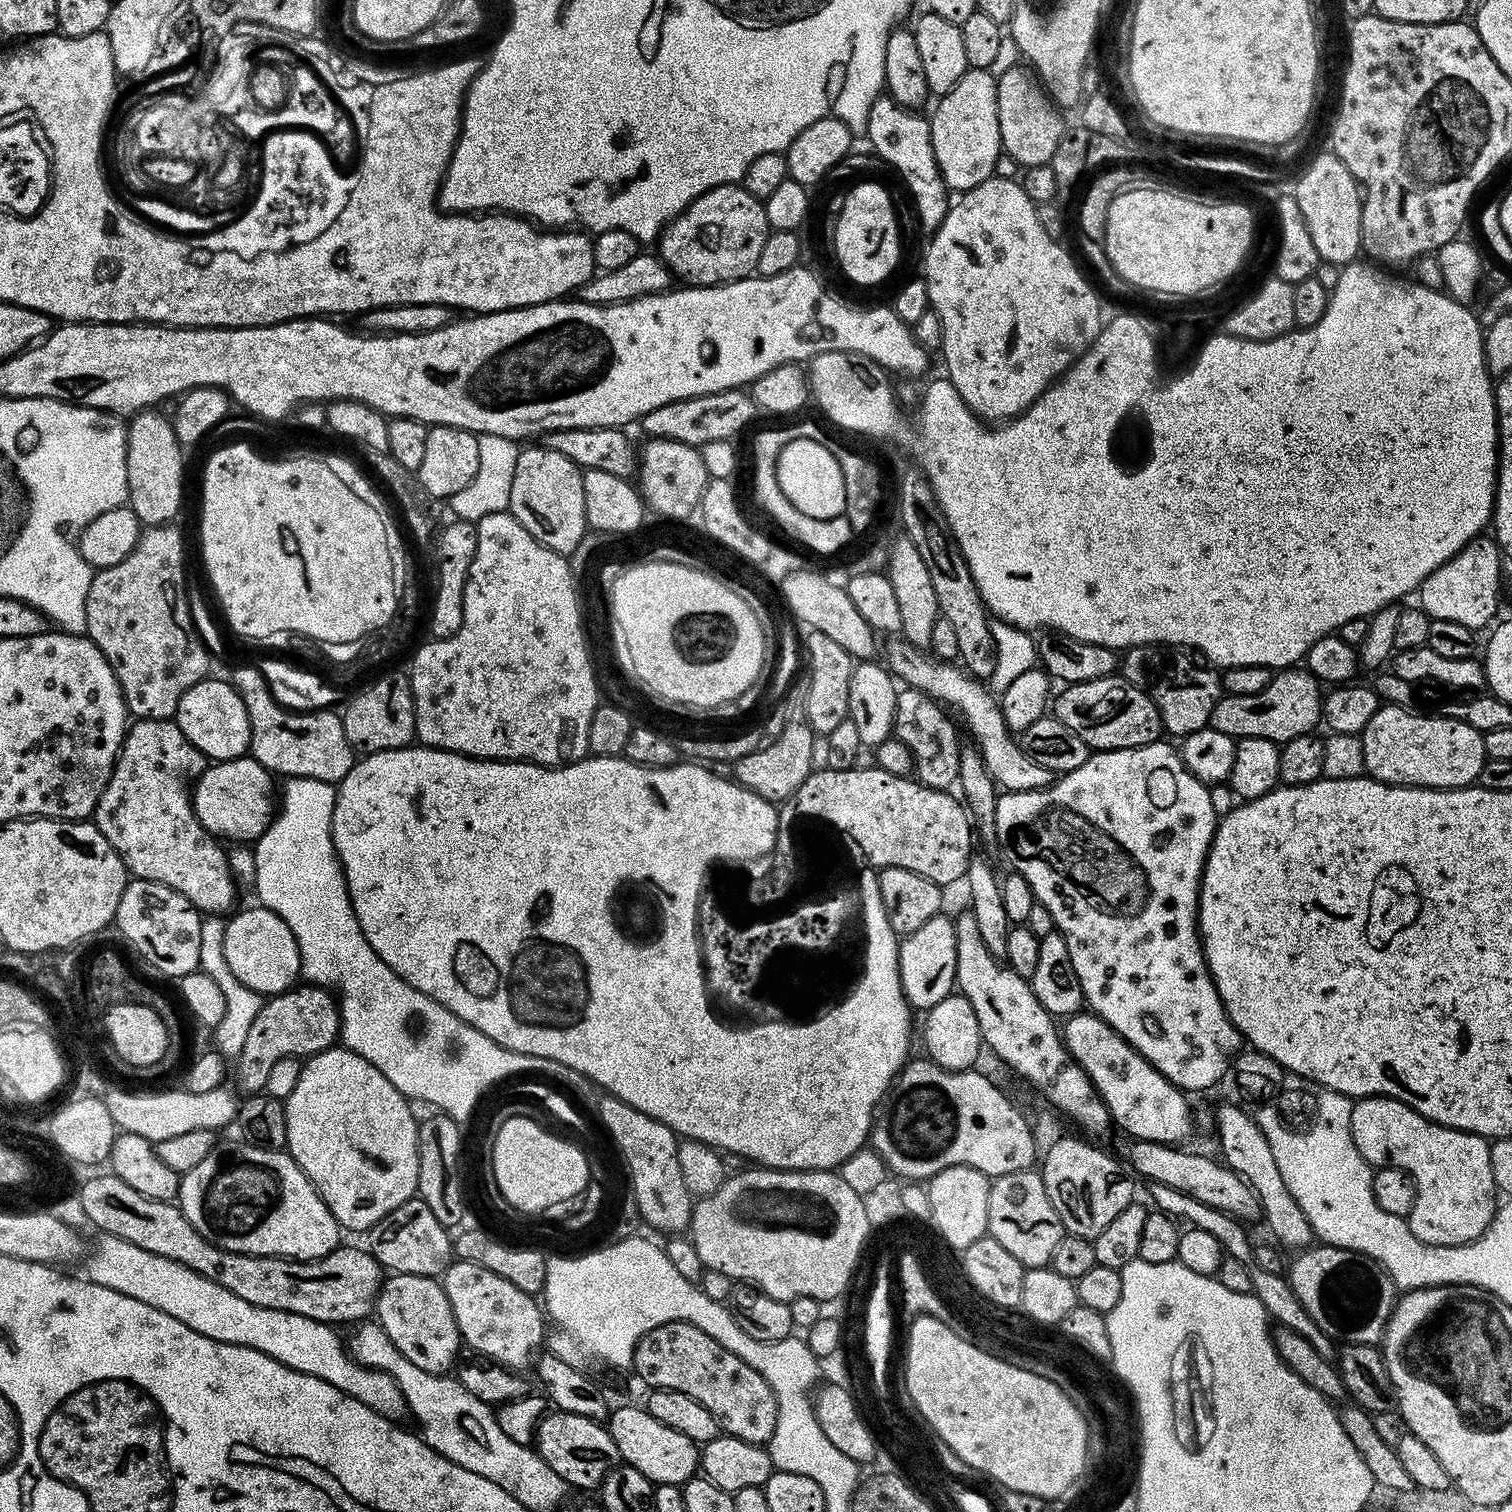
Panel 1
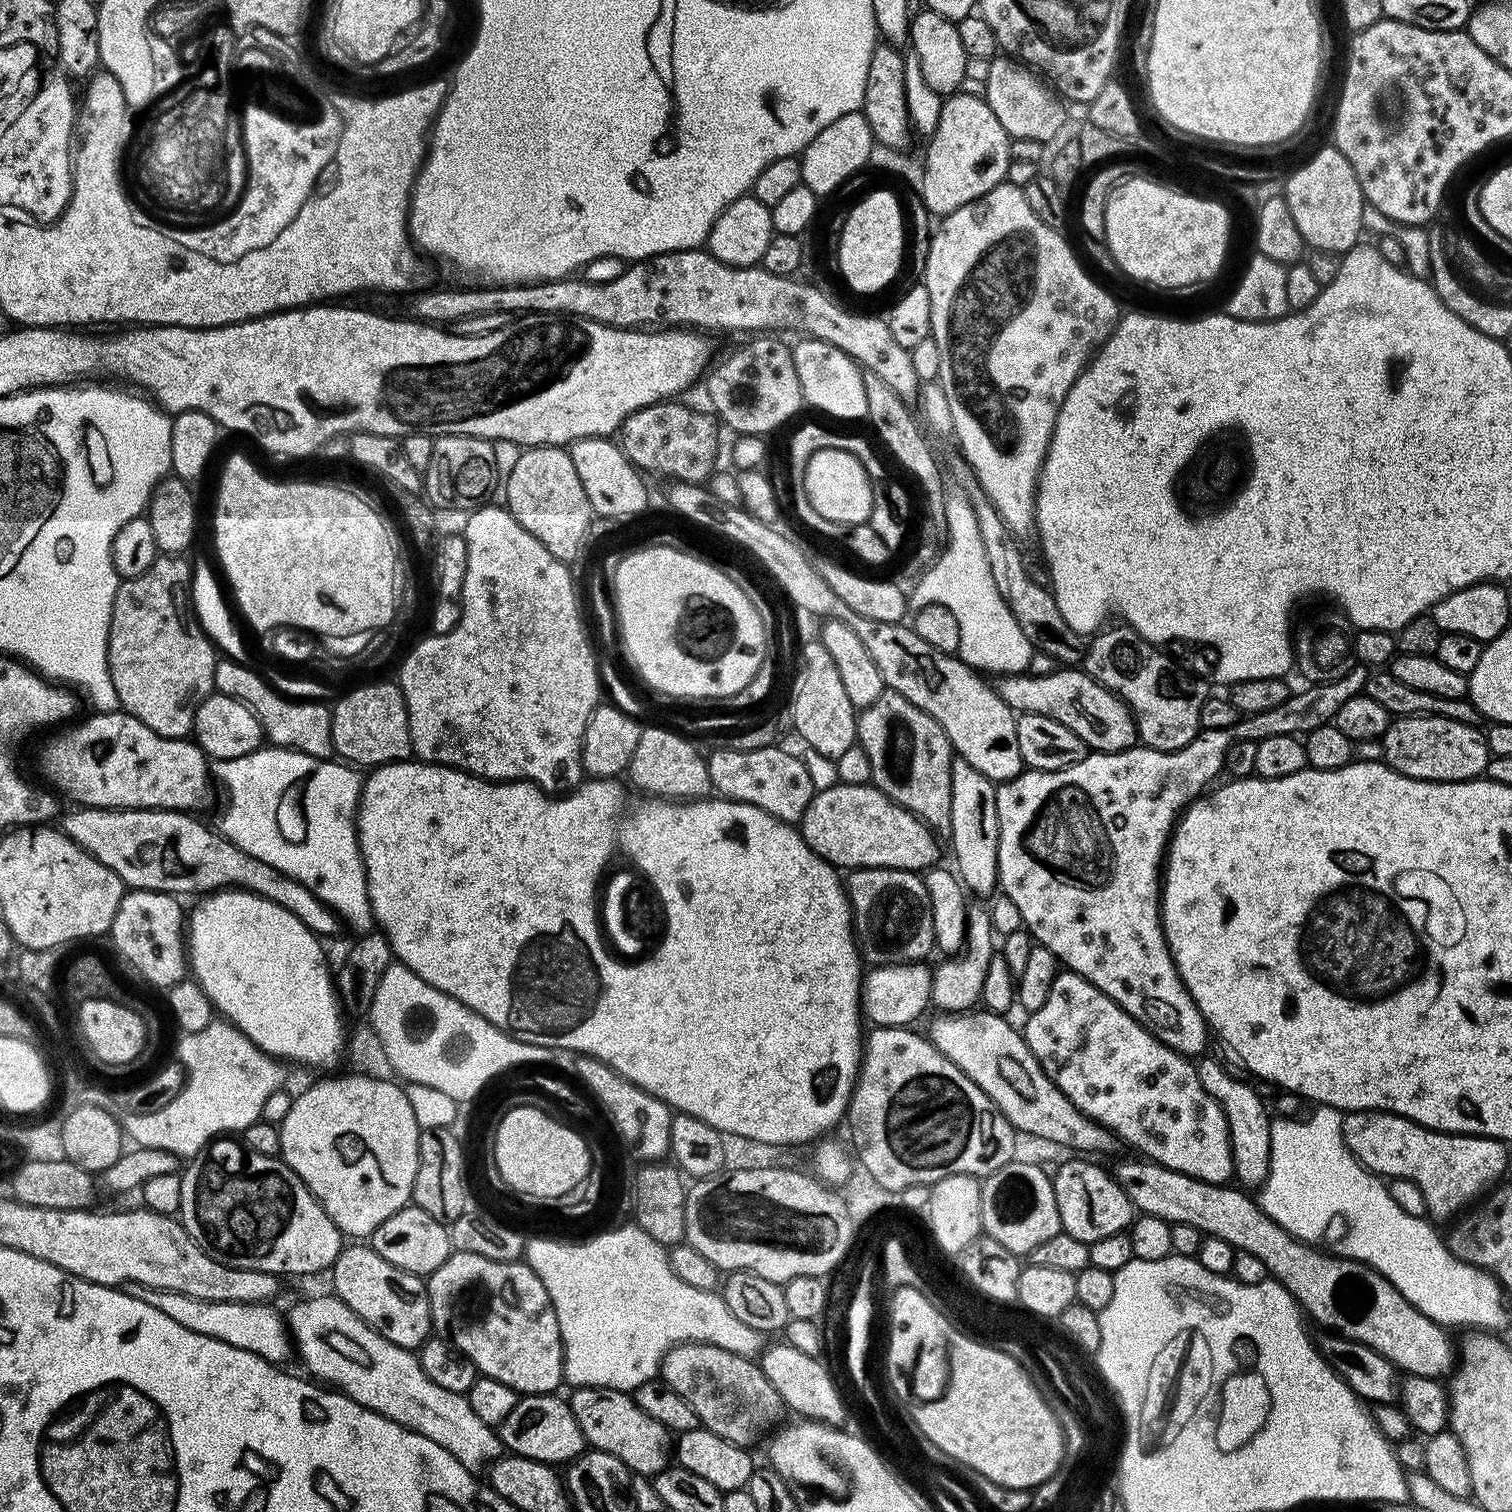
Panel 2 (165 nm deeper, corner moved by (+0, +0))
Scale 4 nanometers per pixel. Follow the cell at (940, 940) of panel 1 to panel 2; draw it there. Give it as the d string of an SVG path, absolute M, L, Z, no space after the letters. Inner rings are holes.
M917 962L914 964L886 964L883 966L872 966L863 973L862 983L860 986L860 1011L865 1021L869 1020L869 1025L877 1028L906 1028L915 1025L915 1020L923 1014L924 1011L929 1011L932 1003L932 968L927 963Z

